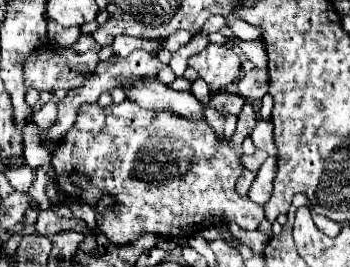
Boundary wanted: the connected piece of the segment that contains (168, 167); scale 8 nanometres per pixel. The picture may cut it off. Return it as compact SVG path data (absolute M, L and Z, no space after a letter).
M125 99L120 104L110 104L108 107L82 105L78 111L78 119L72 129L66 133L66 139L54 149L52 165L56 169L56 183L62 191L72 197L80 197L82 201L96 205L102 193L110 193L116 199L116 205L102 215L98 215L98 229L112 243L128 243L142 233L154 233L162 237L188 239L196 233L202 233L206 227L236 223L246 231L258 229L264 219L262 205L256 205L248 197L236 193L236 179L244 171L240 163L240 143L250 129L256 125L256 113L250 103L244 105L244 113L238 117L238 127L232 137L232 147L226 143L216 145L216 137L206 123L190 121L178 117L170 111L148 111L138 107L136 103Z

